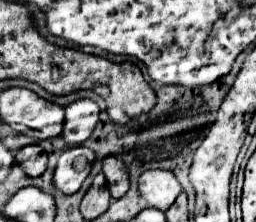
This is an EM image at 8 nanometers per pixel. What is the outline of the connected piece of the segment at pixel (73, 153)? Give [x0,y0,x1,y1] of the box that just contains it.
[54,147,96,193]

